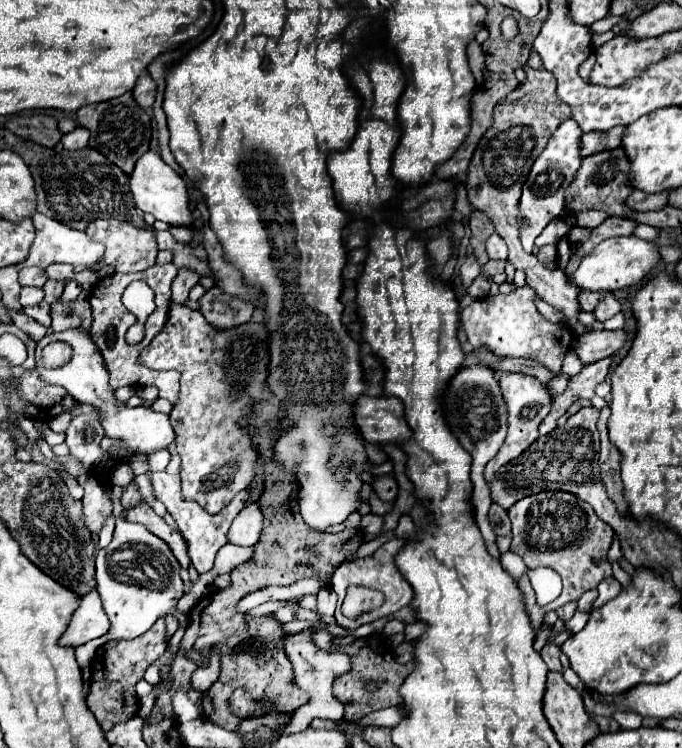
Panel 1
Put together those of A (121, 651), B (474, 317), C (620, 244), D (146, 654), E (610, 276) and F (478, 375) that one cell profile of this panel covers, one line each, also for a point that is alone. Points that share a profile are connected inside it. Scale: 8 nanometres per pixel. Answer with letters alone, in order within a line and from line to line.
A D
B
C E
F

